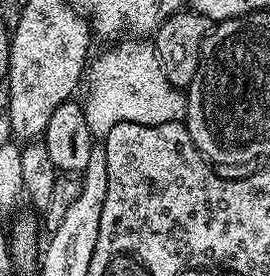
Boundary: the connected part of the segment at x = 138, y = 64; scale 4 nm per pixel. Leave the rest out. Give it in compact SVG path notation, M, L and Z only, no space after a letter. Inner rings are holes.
M131 38L128 44L107 52L90 61L89 71L85 76L85 88L88 88L87 100L82 101L83 113L87 115L87 121L92 133L96 137L106 137L113 126L119 122L137 122L138 124L164 124L174 120L182 121L187 115L187 97L180 89L173 88L170 81L163 73L163 67L159 56L155 52L154 43L143 38Z

